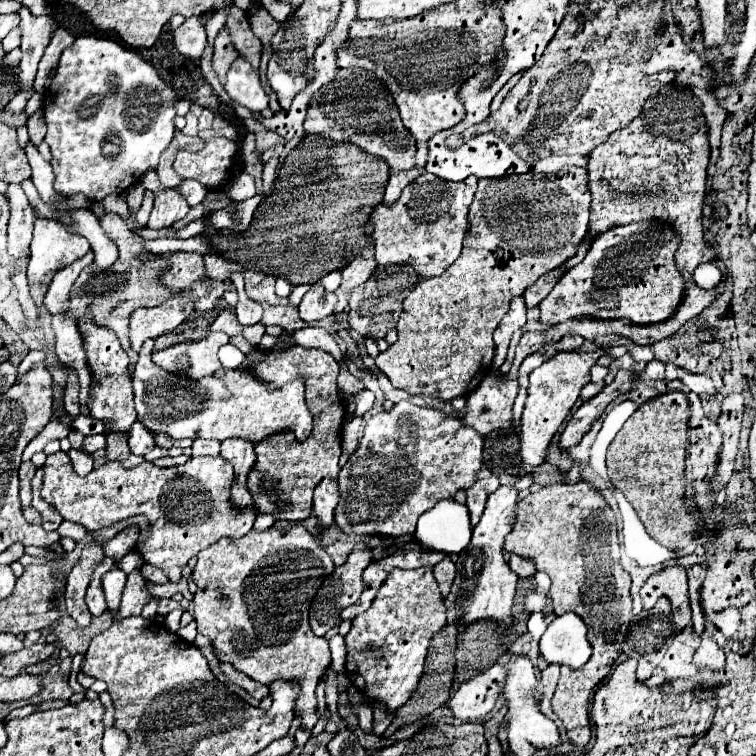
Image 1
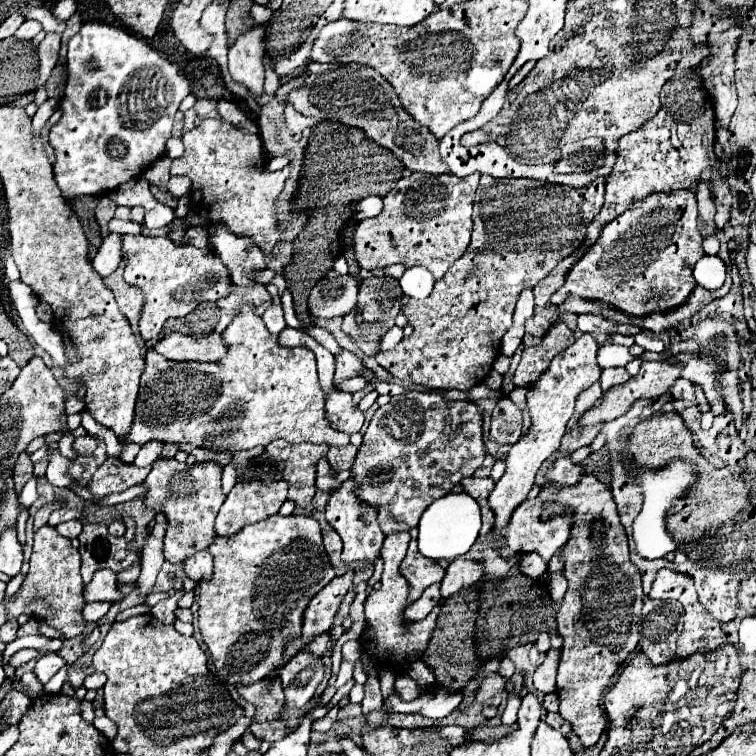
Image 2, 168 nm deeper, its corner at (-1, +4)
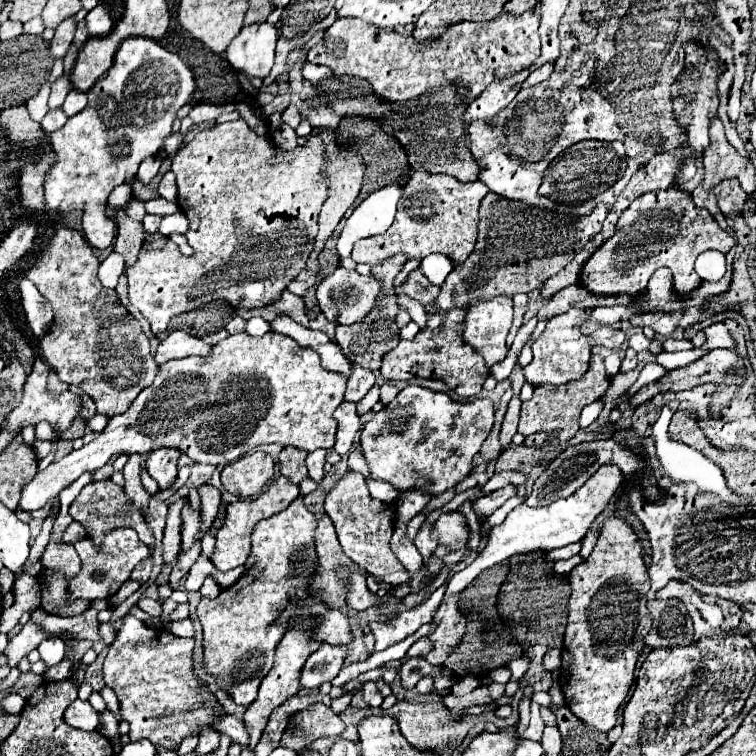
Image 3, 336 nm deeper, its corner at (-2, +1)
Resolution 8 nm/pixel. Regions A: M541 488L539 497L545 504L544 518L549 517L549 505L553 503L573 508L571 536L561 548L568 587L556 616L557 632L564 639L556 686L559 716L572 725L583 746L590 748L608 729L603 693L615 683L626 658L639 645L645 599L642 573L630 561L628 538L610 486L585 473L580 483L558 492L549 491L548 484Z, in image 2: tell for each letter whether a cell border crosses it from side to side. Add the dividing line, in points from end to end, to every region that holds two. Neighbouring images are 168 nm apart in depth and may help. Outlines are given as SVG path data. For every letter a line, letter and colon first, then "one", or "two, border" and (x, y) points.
A: one

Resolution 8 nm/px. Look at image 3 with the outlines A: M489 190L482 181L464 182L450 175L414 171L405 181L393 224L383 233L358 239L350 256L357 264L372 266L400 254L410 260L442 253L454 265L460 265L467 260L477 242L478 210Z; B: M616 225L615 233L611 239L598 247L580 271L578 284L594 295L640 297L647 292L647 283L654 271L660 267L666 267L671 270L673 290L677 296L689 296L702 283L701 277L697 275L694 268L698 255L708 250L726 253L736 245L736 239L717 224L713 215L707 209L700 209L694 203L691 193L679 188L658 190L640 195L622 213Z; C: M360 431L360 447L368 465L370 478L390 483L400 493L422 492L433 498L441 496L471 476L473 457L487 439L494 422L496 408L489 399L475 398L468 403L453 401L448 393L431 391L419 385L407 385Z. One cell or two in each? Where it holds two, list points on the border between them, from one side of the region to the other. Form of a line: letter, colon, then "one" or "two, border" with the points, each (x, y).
A: one
B: one
C: one

